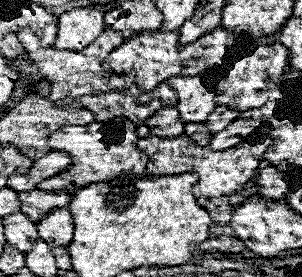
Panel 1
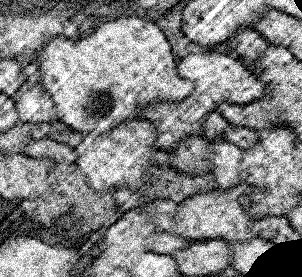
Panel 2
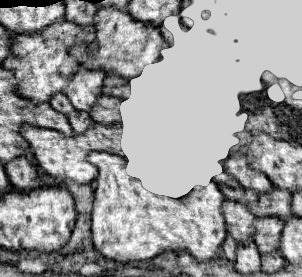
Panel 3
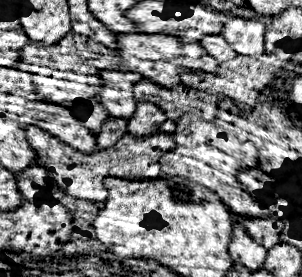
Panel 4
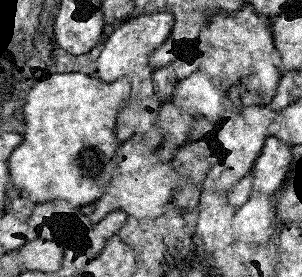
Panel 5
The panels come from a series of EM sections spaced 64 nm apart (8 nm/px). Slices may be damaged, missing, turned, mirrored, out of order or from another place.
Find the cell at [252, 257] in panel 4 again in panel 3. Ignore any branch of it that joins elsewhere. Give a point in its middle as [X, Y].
[239, 223]

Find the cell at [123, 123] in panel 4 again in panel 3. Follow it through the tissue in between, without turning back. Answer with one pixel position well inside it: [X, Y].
[79, 120]

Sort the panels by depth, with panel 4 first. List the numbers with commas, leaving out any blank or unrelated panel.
4, 1, 5, 2, 3

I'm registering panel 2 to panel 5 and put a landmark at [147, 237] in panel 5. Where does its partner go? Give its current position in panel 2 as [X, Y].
[65, 190]

